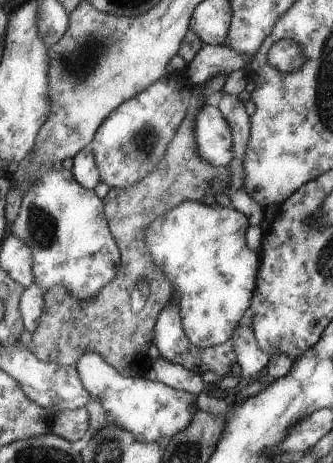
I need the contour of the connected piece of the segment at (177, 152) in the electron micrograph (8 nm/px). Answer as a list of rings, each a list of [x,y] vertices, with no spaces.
[[[187,115],[181,124],[171,146],[168,147],[166,158],[151,174],[139,181],[135,186],[126,189],[110,189],[103,199],[105,215],[117,240],[118,249],[121,251],[121,266],[115,278],[107,283],[93,298],[84,301],[76,297],[68,286],[57,285],[48,288],[45,293],[45,308],[38,322],[37,330],[32,334],[29,349],[42,360],[58,364],[62,367],[75,367],[82,360],[87,351],[94,351],[102,355],[112,367],[127,377],[145,376],[145,352],[151,348],[153,340],[153,326],[158,322],[162,310],[173,298],[174,284],[162,268],[156,265],[152,254],[146,245],[148,227],[156,219],[167,214],[183,201],[203,202],[205,196],[225,194],[229,186],[230,168],[228,166],[215,166],[208,163],[198,151],[195,138],[195,119]]]

